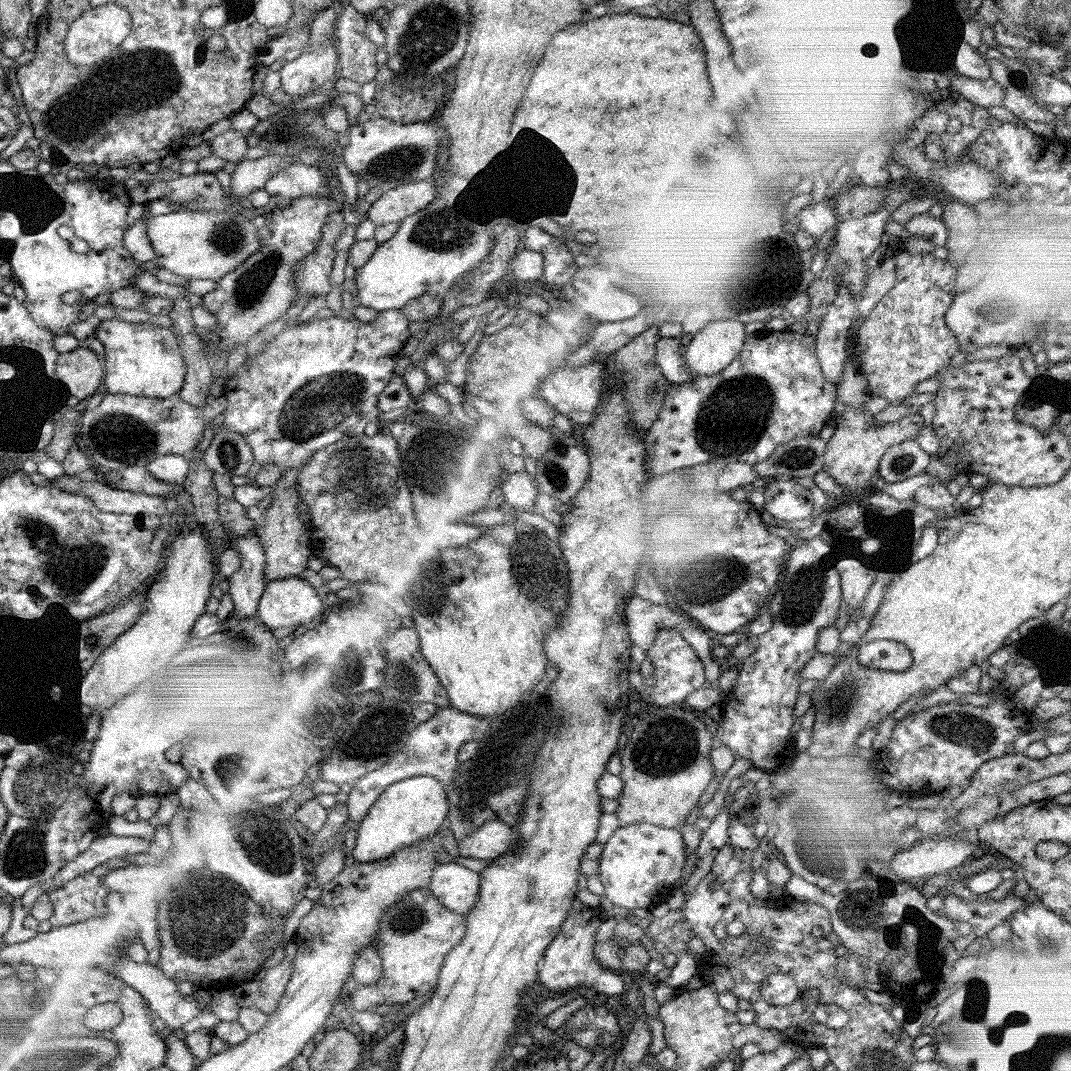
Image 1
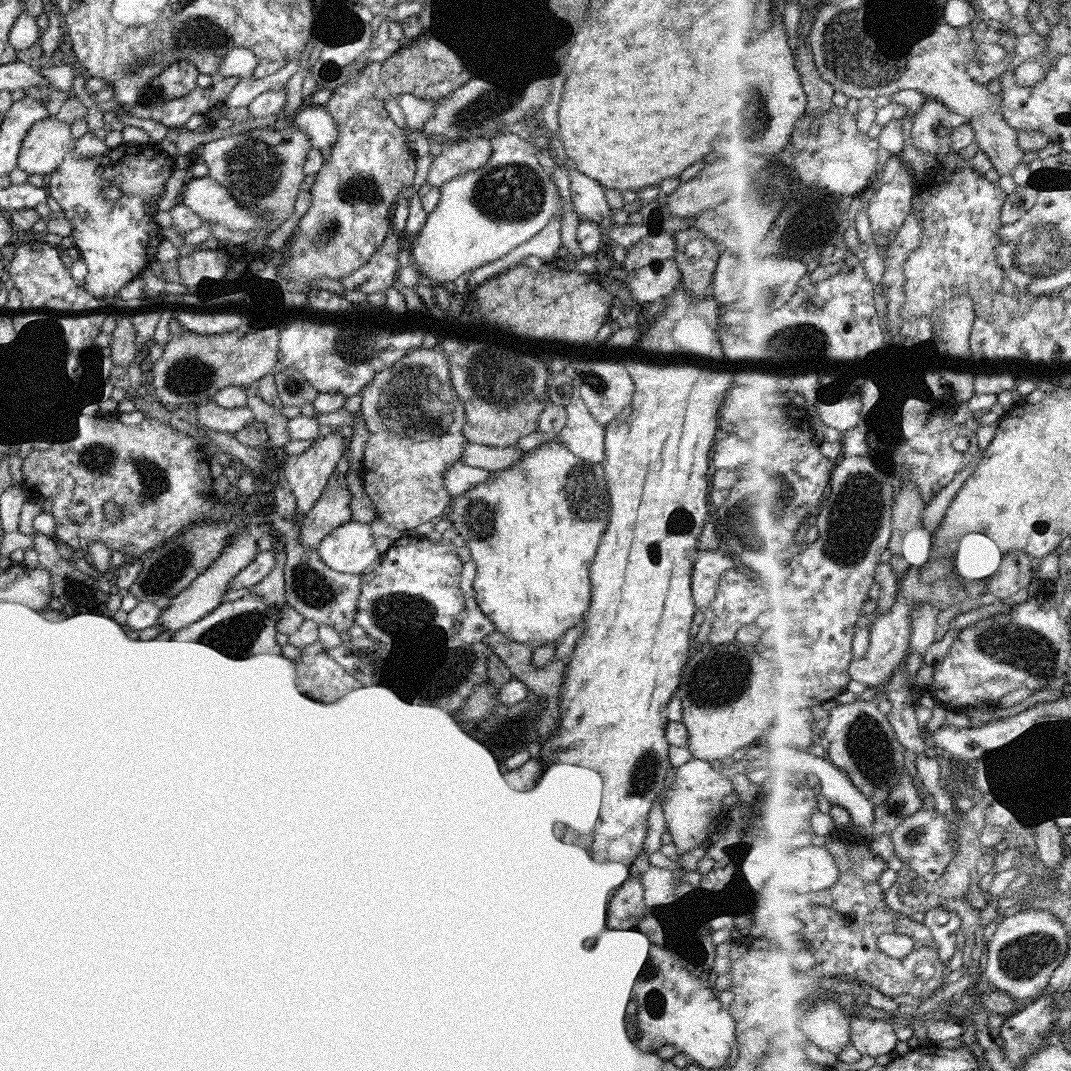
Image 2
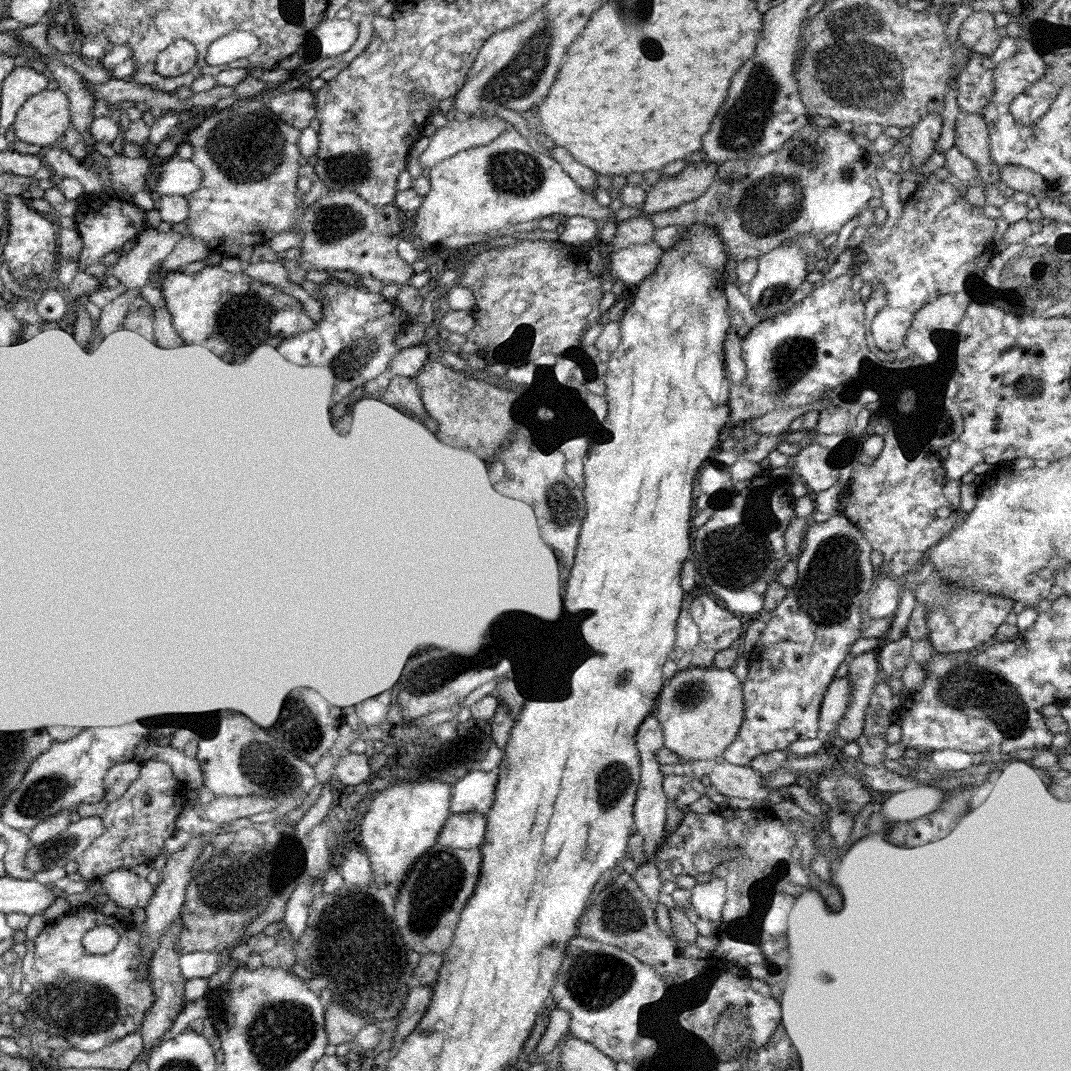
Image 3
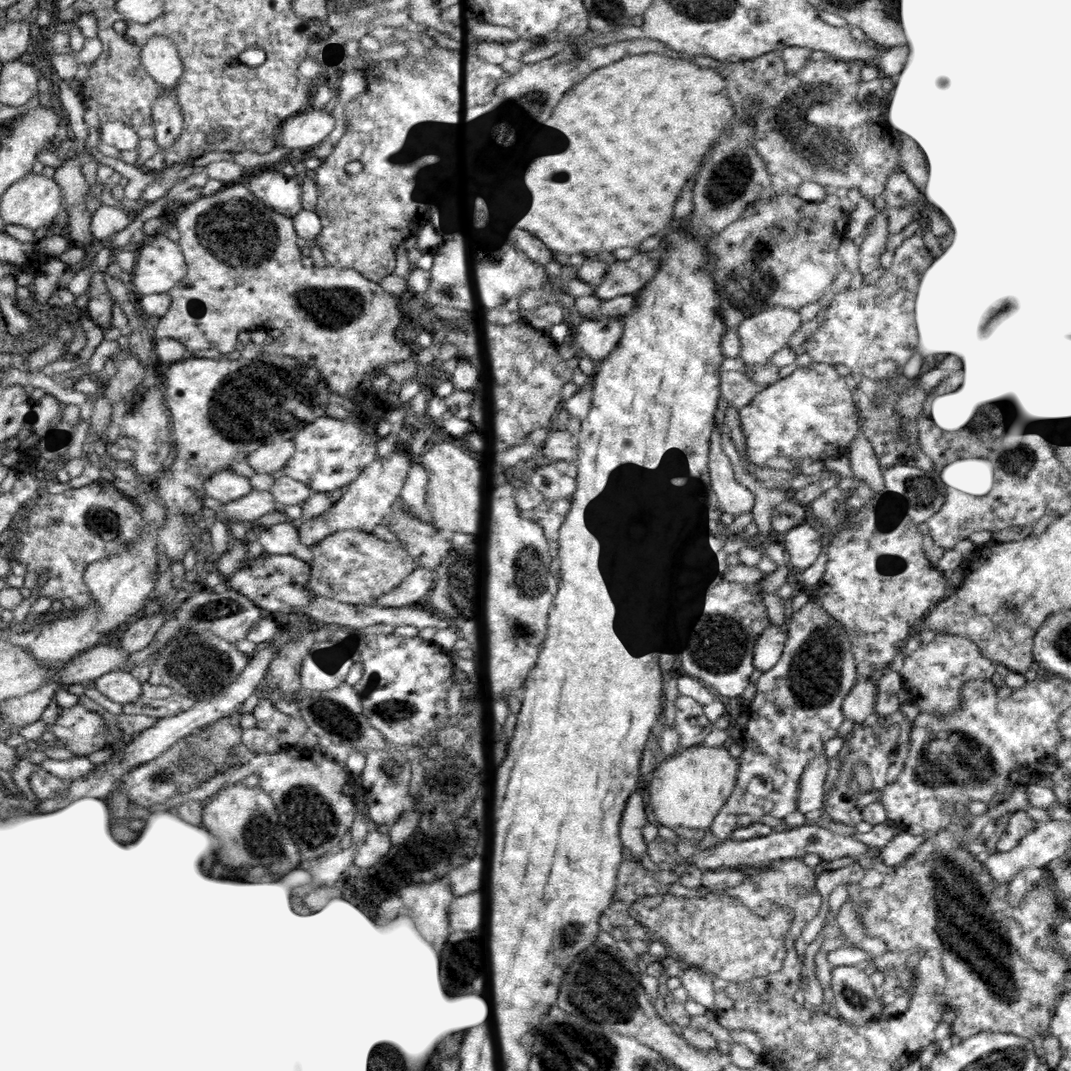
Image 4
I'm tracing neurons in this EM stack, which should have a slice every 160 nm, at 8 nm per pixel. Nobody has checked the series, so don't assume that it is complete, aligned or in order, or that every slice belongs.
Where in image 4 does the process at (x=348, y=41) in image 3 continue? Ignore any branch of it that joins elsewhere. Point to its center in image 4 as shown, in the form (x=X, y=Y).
(x=307, y=130)

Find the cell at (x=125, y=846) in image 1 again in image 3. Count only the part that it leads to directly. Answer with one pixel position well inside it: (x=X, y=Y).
(x=66, y=847)

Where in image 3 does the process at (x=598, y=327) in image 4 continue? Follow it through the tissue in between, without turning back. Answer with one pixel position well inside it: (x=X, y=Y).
(x=633, y=264)

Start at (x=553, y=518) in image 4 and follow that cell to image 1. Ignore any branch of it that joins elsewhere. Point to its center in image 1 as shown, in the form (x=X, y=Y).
(x=520, y=491)

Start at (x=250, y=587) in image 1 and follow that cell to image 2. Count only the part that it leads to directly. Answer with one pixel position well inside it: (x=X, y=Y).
(x=307, y=477)

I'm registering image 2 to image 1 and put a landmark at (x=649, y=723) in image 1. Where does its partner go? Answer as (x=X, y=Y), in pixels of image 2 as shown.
(x=706, y=665)

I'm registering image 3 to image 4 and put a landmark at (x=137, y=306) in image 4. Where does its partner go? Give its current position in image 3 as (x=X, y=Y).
(x=143, y=216)

